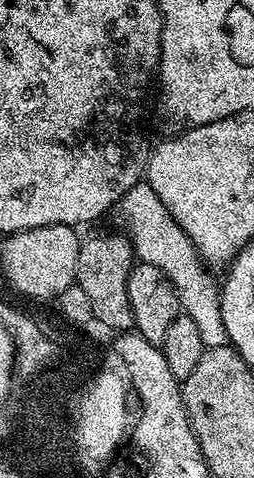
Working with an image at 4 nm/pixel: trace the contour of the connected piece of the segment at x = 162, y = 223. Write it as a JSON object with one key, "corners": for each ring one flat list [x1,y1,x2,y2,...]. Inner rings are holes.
{"corners":[[142,181,131,189,117,202,115,215,121,218,124,234,133,245,133,254,147,265,155,265,155,269,163,269,165,276,171,281,177,299,181,302,181,311,195,321,199,328,199,337,203,337,205,347,224,347,229,338,221,316,221,292,209,273,210,268,197,251,197,246,187,237,187,233,171,217,167,205,159,201,159,193,151,189,148,181]]}

